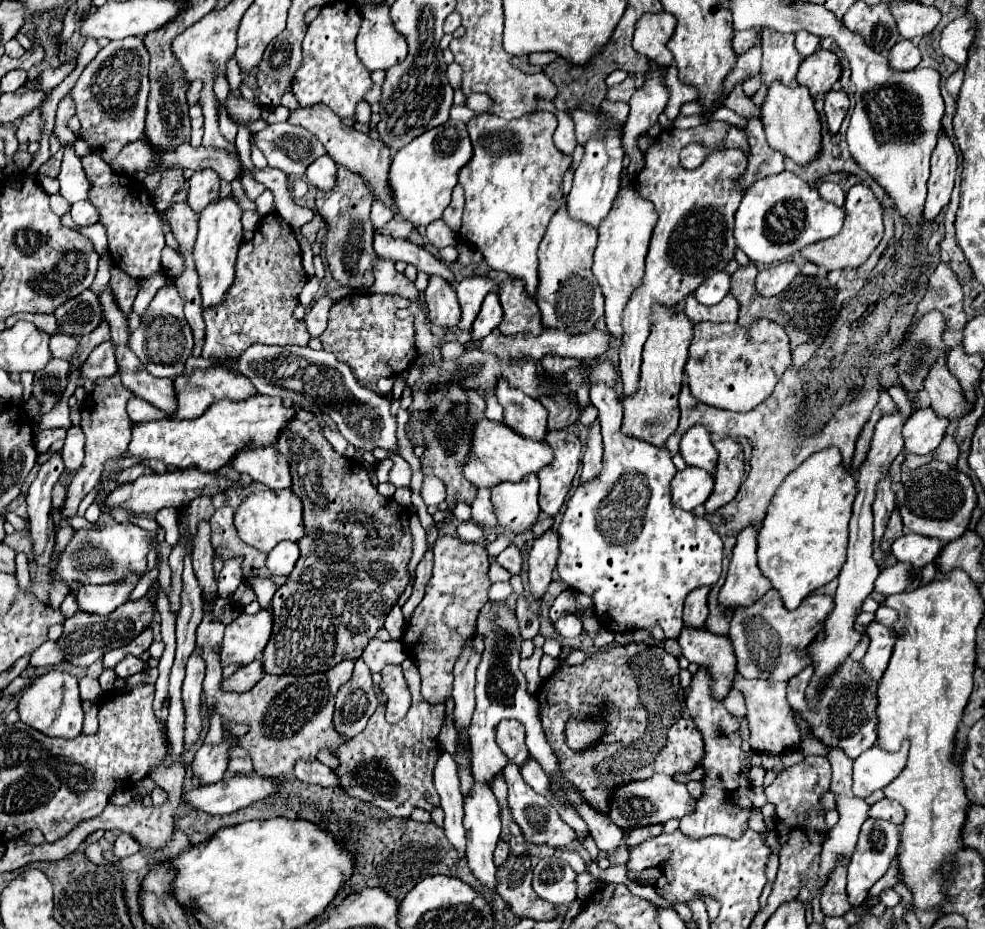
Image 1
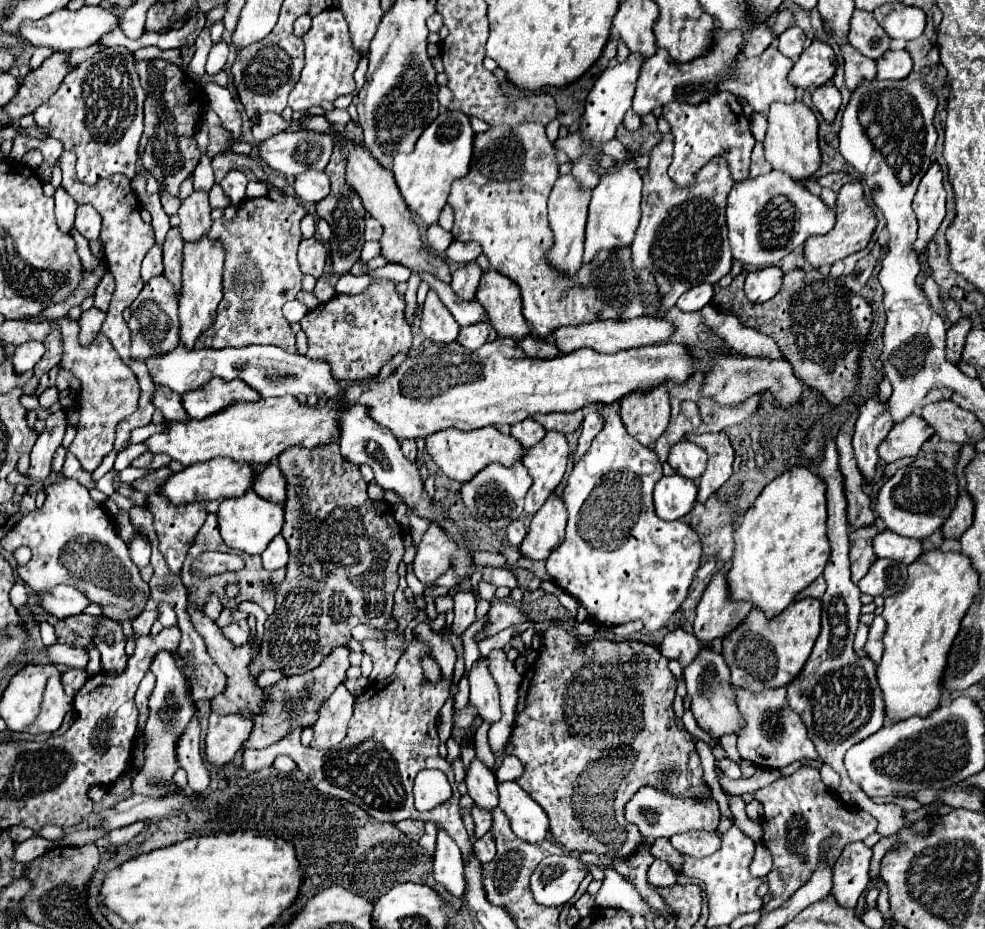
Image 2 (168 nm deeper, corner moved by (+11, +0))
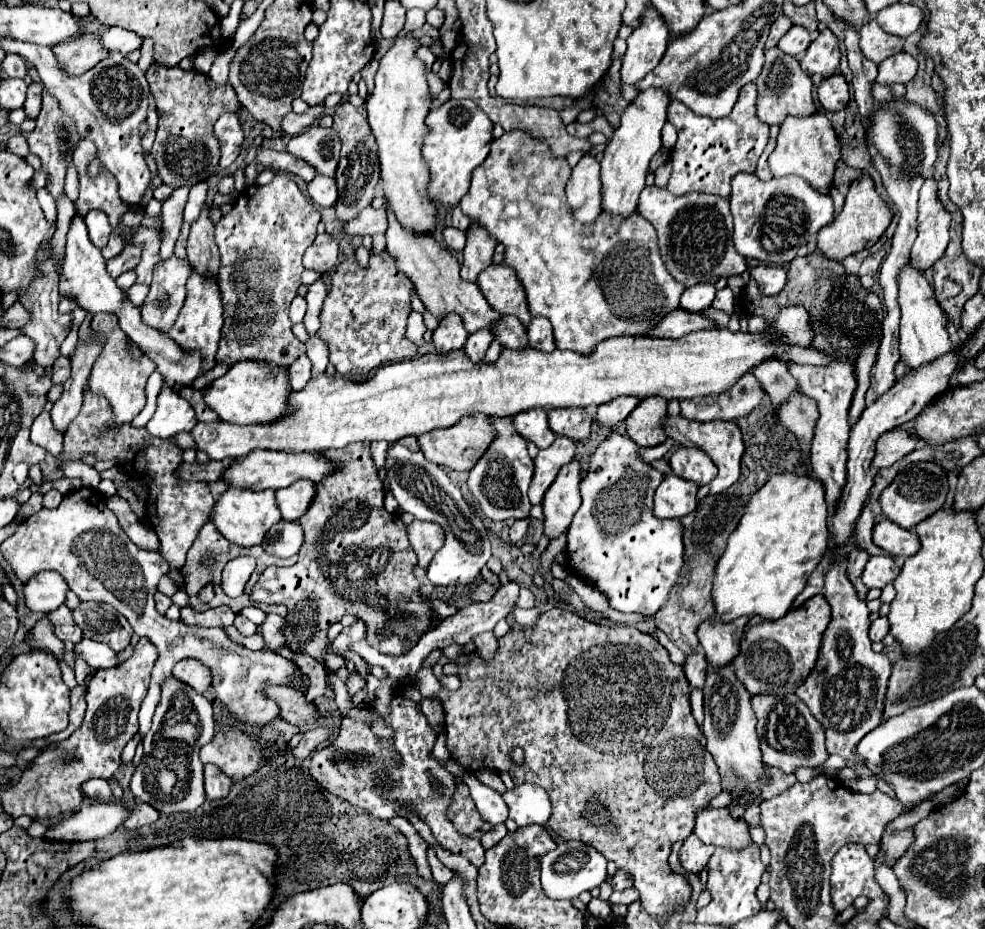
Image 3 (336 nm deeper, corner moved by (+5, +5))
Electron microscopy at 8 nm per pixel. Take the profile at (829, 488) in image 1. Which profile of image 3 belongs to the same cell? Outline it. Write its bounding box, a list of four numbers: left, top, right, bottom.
[713,472,827,622]

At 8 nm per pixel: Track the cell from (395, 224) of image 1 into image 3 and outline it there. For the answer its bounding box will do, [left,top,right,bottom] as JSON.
[342,208,387,236]

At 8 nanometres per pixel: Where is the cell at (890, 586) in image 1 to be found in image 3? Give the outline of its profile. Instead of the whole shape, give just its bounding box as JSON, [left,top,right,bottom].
[863,556,901,588]

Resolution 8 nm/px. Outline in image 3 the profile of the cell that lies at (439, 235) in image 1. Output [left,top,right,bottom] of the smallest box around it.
[443,226,465,252]

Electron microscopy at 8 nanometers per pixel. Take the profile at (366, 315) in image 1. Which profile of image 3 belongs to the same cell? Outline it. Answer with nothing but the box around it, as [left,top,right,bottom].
[317,252,417,376]

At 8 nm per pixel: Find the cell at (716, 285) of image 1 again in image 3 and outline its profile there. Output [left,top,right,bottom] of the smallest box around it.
[681,282,715,312]

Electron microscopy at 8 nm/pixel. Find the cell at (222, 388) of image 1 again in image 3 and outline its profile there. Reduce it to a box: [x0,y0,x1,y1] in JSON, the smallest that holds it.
[203,360,289,424]

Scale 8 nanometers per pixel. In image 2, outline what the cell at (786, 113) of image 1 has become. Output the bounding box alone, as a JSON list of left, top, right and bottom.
[763,101,821,181]

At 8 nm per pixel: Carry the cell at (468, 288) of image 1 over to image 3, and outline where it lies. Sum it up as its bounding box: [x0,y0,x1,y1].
[461,228,495,282]

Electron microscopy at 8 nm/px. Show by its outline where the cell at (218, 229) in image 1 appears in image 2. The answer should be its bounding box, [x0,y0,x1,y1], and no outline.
[179,237,223,347]

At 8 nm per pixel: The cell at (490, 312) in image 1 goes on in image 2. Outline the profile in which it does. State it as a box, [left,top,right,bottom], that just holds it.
[457,323,491,349]

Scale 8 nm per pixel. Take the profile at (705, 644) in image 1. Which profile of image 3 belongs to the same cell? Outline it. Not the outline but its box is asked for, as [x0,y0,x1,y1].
[703,664,763,820]

